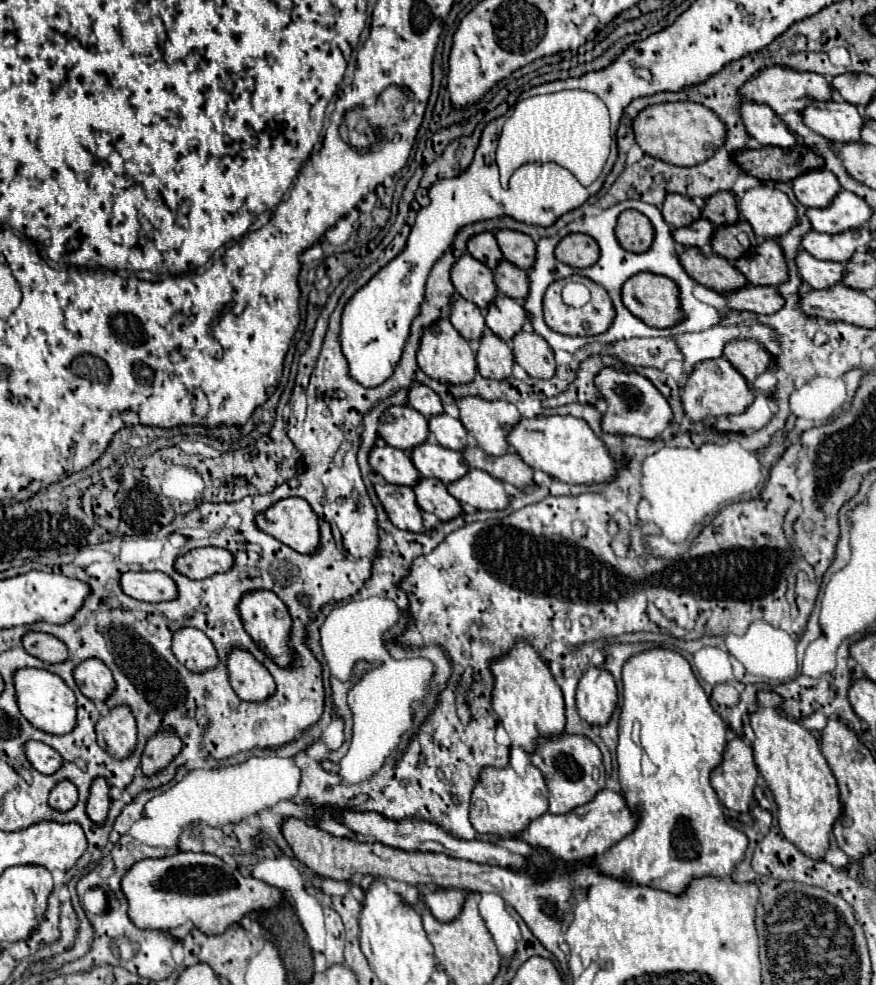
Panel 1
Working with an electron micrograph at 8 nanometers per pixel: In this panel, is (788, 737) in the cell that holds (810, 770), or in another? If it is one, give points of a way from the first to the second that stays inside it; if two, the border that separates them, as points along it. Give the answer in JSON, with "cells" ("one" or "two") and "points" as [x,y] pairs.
{"cells":"one","points":[[802,756]]}

